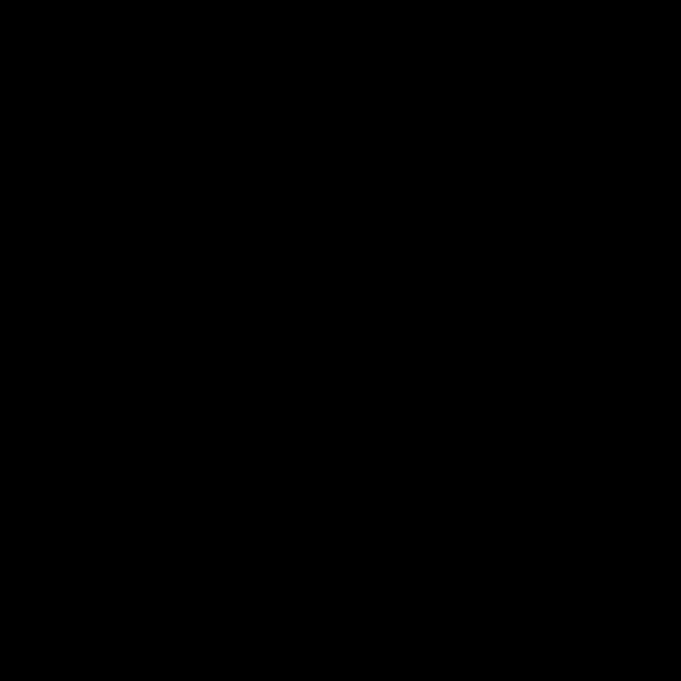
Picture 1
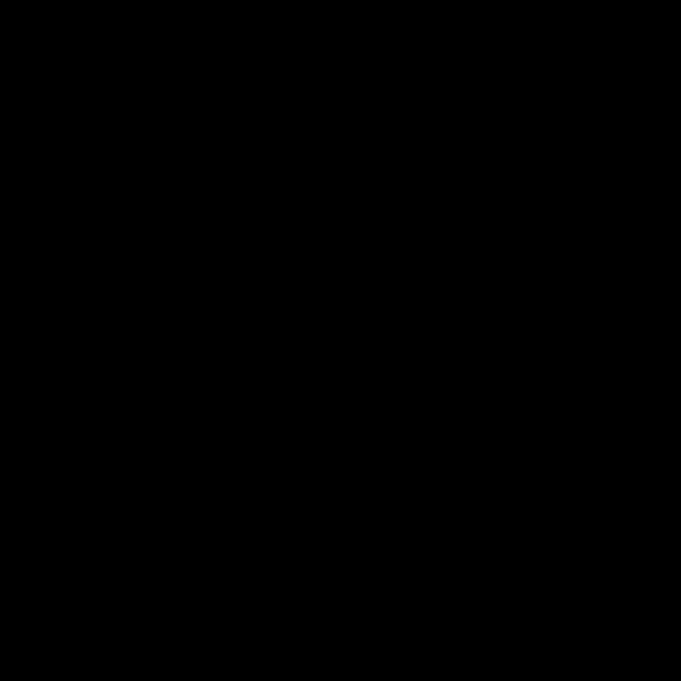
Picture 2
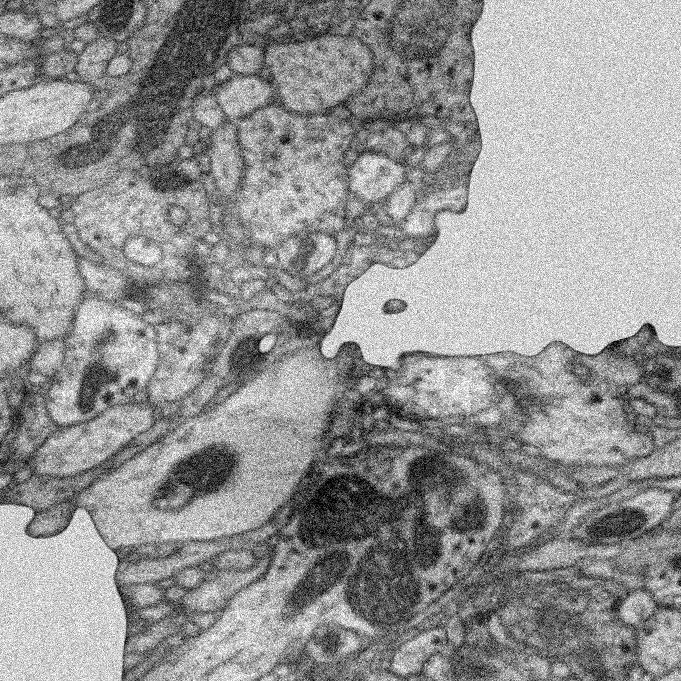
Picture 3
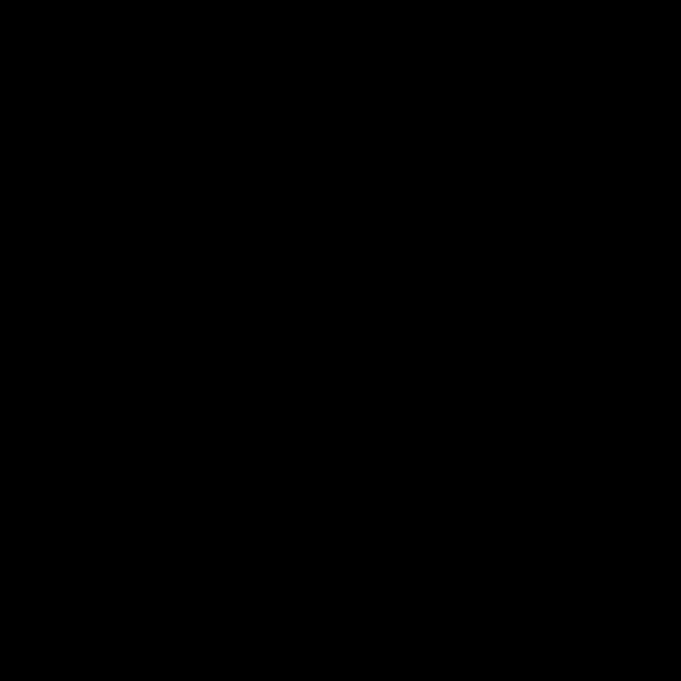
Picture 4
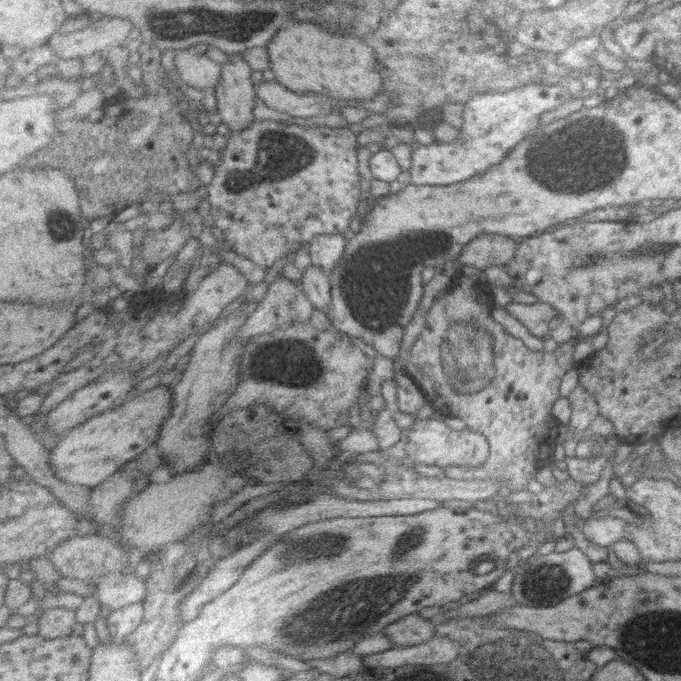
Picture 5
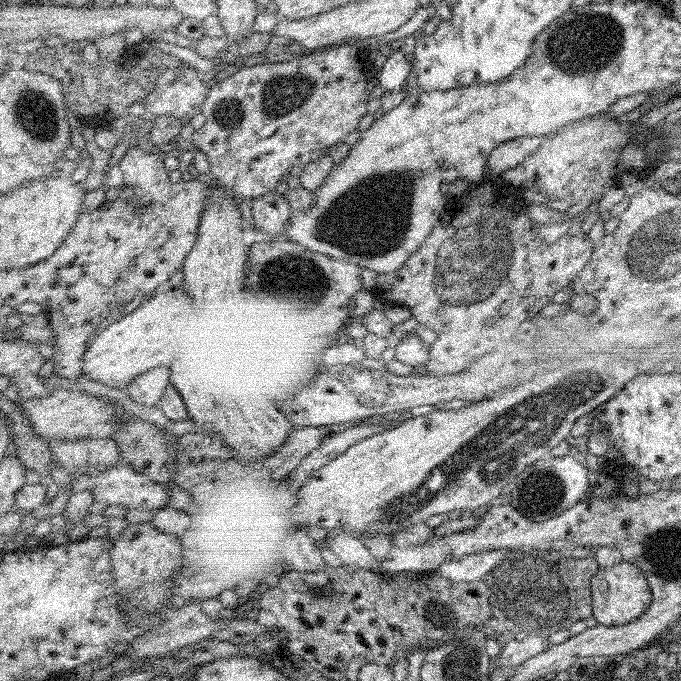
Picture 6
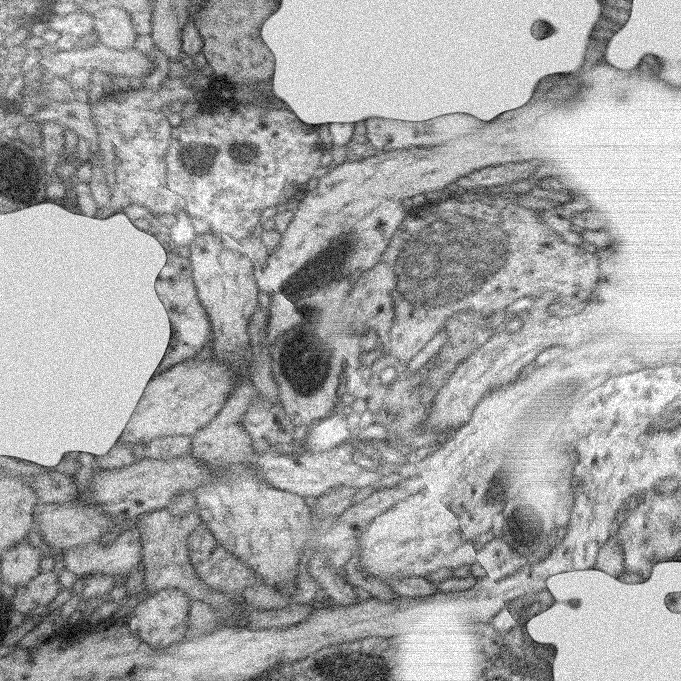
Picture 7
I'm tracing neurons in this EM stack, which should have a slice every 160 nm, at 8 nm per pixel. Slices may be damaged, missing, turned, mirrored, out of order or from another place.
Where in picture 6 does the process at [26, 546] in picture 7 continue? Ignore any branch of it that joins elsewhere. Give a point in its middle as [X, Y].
[5, 483]

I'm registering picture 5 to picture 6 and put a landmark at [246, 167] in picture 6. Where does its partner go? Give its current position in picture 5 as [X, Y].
[257, 232]

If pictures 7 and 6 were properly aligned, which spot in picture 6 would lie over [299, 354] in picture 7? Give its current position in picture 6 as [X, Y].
[290, 278]

